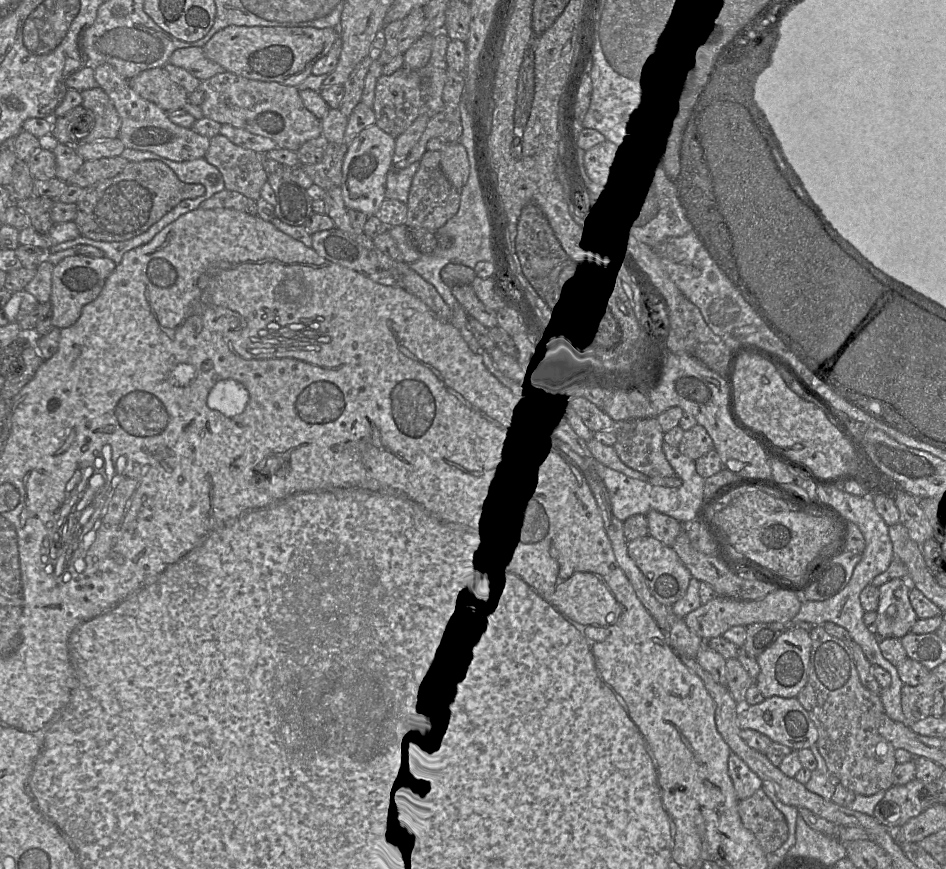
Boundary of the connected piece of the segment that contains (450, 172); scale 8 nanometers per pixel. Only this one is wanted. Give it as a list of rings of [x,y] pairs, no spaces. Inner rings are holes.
[[[460,142],[447,143],[441,150],[441,167],[458,190],[464,187],[469,178],[470,164],[467,151]]]

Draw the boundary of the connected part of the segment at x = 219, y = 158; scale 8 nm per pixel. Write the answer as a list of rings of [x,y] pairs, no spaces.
[[[219,133],[210,139],[204,159],[220,171],[225,189],[239,192],[254,201],[260,198],[269,174],[255,151],[236,145]]]

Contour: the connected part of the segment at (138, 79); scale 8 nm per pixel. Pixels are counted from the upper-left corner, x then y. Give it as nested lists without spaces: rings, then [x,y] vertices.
[[[164,67],[145,70],[128,81],[138,95],[166,112],[183,109],[188,102],[189,94]]]

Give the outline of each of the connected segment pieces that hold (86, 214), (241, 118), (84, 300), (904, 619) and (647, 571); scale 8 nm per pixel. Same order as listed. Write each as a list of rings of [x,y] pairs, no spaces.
[[[159,160],[129,162],[118,175],[84,189],[76,203],[74,222],[80,236],[103,242],[123,242],[146,232],[183,200],[195,199],[204,193],[202,184],[182,182],[172,169]]]
[[[225,70],[202,80],[198,89],[204,92],[203,116],[220,124],[269,138],[279,148],[295,152],[307,141],[322,140],[321,120],[304,106],[295,86],[252,80]]]
[[[74,255],[61,260],[52,273],[50,303],[52,305],[52,324],[58,329],[72,326],[80,317],[82,309],[94,301],[102,291],[106,279],[115,270],[116,264],[104,256],[91,258]]]
[[[902,578],[892,579],[879,587],[876,634],[901,639],[911,631],[918,617],[910,603],[910,589],[910,583]]]
[[[647,535],[627,542],[627,551],[645,576],[650,592],[659,603],[671,608],[675,602],[685,595],[692,575],[671,546],[667,546],[651,535]]]

